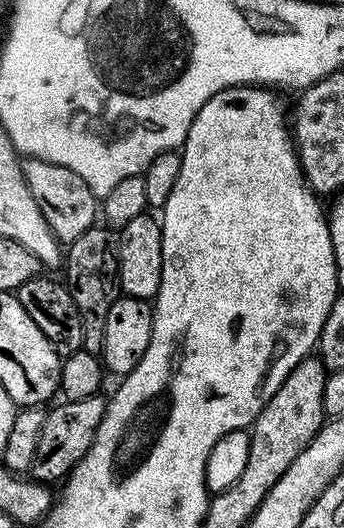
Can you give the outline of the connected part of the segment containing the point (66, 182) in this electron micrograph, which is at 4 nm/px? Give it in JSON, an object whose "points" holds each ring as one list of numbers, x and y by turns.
{"points":[[26,157,21,167,27,188,31,188,31,196,35,196,35,204,39,204,47,224,61,243,79,240,79,236,83,236,83,232,87,232,98,221,99,199,91,192,91,188,87,188,87,180,83,180,79,172,63,168,63,164,51,164,42,158,31,157]]}

